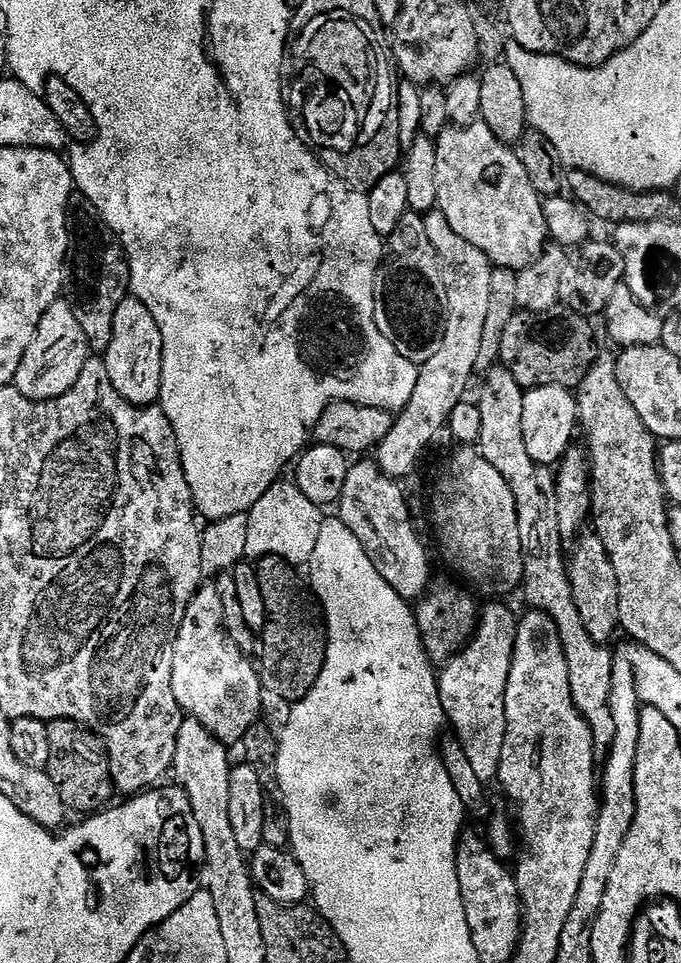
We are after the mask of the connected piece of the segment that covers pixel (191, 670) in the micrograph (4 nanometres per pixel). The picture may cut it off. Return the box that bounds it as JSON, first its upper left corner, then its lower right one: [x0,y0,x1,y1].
[171,585,264,746]

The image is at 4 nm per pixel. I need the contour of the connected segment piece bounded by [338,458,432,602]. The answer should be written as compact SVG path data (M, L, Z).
M360 458L351 465L346 474L338 501L338 519L362 542L366 554L374 562L378 574L386 582L396 585L396 593L407 597L409 601L419 601L429 591L428 571L432 564L428 561L428 548L420 541L416 528L412 525L412 516L408 513L408 500L395 479L387 476L379 468L375 459Z

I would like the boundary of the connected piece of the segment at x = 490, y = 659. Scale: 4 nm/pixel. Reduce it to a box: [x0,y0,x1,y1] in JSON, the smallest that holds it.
[438,604,517,782]

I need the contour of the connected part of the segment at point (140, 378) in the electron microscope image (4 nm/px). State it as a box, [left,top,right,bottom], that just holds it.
[103,297,162,407]

